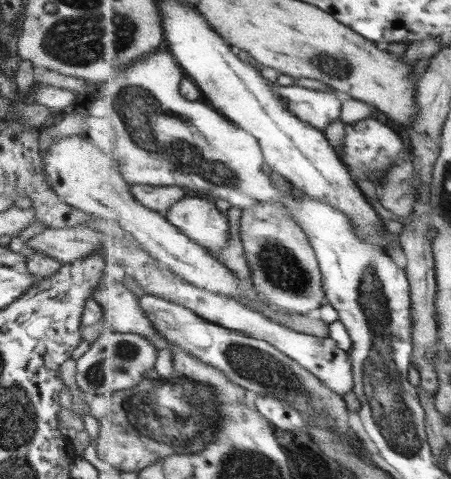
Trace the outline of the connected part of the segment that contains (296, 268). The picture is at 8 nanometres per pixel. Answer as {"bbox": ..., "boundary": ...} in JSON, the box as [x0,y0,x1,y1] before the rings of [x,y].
{"bbox":[240,203,330,314],"boundary":[[[284,203],[256,204],[255,208],[243,211],[240,225],[246,259],[252,270],[254,291],[258,291],[260,295],[266,297],[266,304],[276,305],[280,309],[299,314],[307,314],[324,304],[330,304],[324,290],[323,272],[319,267],[316,251],[312,247],[306,231],[292,219],[292,215]]]}

